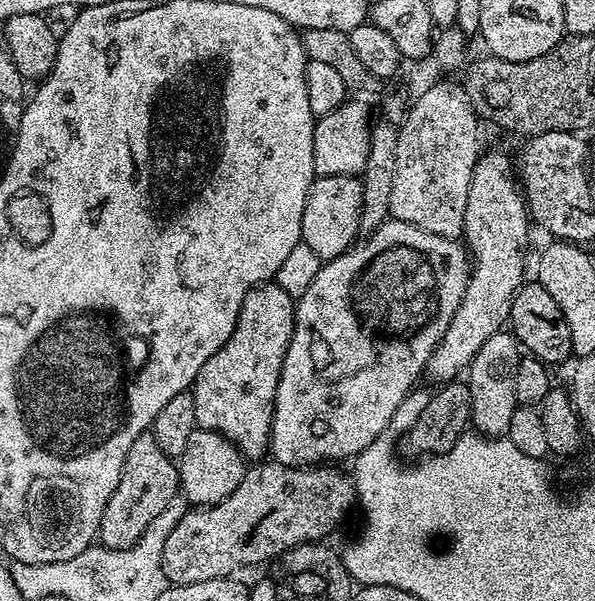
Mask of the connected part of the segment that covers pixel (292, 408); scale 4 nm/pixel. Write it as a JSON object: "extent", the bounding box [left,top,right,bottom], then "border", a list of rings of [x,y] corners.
{"extent":[271,218,470,468],"border":[[[395,218],[387,219],[375,233],[363,237],[338,258],[321,263],[318,278],[310,282],[310,290],[306,290],[306,294],[302,294],[295,301],[296,325],[292,331],[290,346],[286,350],[286,358],[282,362],[282,374],[278,378],[276,391],[276,409],[272,415],[271,459],[291,468],[316,466],[321,462],[340,462],[336,460],[347,461],[366,450],[366,446],[373,444],[379,436],[383,436],[388,431],[388,424],[394,418],[394,410],[398,410],[402,398],[406,398],[417,387],[416,379],[425,375],[428,360],[434,354],[438,342],[442,342],[446,326],[450,326],[450,318],[454,318],[454,310],[458,310],[462,302],[469,271],[470,257],[457,241],[430,234],[426,230],[418,230],[418,226],[410,226]]]}

